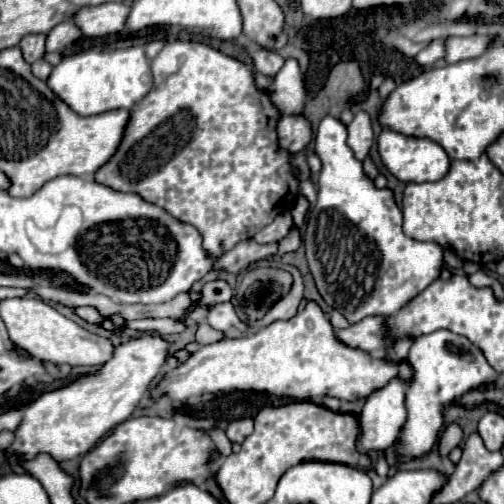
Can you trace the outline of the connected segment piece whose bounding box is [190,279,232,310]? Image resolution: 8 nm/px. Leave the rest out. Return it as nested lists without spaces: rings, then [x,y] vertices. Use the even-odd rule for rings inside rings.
[[[219,279],[205,284],[203,290],[201,290],[201,292],[203,292],[203,300],[194,302],[190,310],[194,309],[196,305],[206,306],[210,310],[212,306],[217,305],[218,302],[229,301],[229,299],[232,298],[232,290],[229,287],[227,282]]]

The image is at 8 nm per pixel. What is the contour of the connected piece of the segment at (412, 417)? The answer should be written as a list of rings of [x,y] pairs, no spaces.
[[[437,330],[419,336],[409,350],[409,362],[415,370],[415,378],[411,384],[407,384],[407,424],[401,430],[401,444],[397,450],[399,458],[419,458],[427,454],[437,442],[439,432],[445,424],[443,408],[449,406],[461,394],[491,384],[499,378],[499,374],[487,364],[485,356],[473,342],[449,330]]]

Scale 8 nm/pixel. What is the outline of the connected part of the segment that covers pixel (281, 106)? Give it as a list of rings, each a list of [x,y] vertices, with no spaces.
[[[287,60],[279,74],[273,78],[269,96],[281,116],[297,116],[297,112],[305,110],[303,76],[295,60]]]

